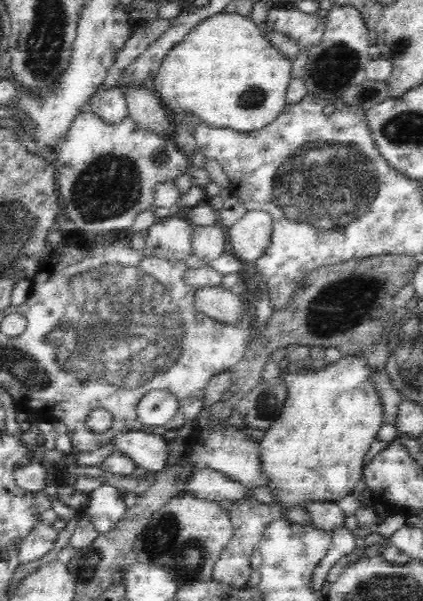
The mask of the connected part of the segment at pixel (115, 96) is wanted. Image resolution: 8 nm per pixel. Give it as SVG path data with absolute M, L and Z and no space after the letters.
M105 83L99 84L88 97L87 109L111 121L118 120L127 113L121 90L117 85L109 87Z

